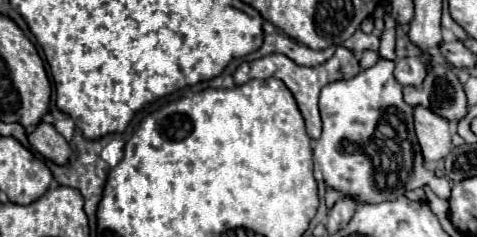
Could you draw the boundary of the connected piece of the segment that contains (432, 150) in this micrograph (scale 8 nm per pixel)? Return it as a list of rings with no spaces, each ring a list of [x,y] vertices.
[[[415,106],[413,118],[415,118],[417,140],[425,162],[433,164],[445,158],[451,148],[449,122],[445,122],[445,118],[441,118],[439,114],[433,114],[427,106]]]

